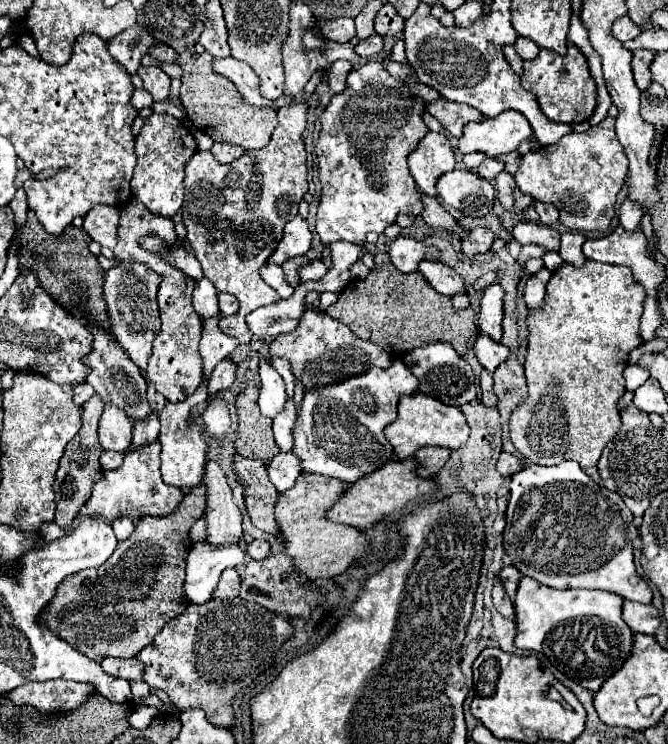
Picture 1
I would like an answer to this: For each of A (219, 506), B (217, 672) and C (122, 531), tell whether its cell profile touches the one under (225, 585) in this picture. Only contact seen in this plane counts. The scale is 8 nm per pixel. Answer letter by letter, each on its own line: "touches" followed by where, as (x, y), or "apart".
A: apart
B: touches (225, 598)
C: apart

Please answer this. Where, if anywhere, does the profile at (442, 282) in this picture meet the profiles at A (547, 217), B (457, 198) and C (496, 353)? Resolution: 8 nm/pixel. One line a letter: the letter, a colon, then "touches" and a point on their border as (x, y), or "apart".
A: apart
B: apart
C: apart

